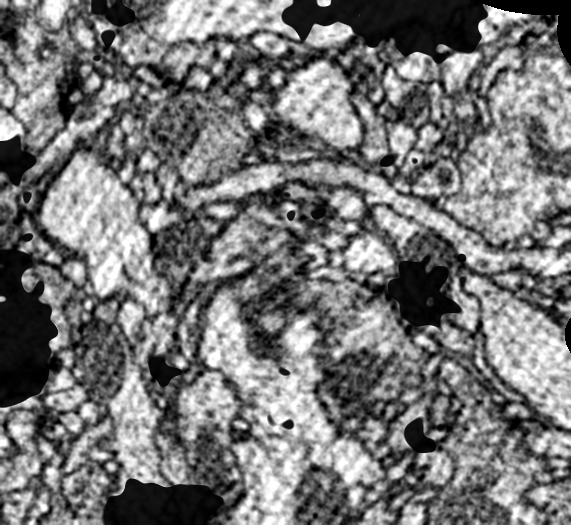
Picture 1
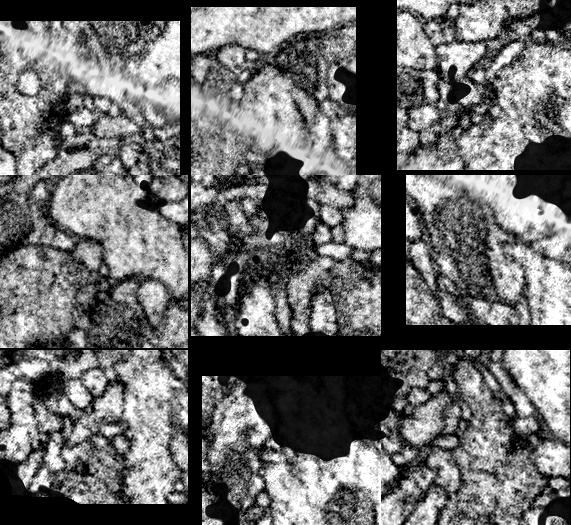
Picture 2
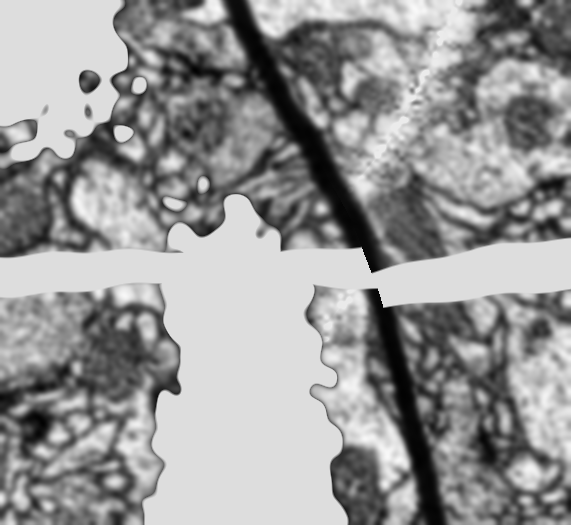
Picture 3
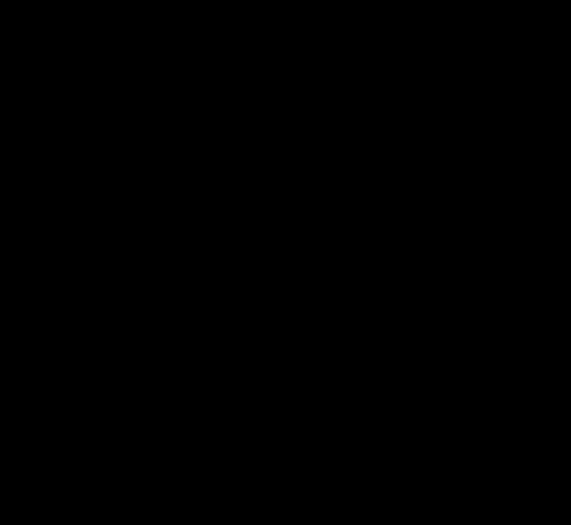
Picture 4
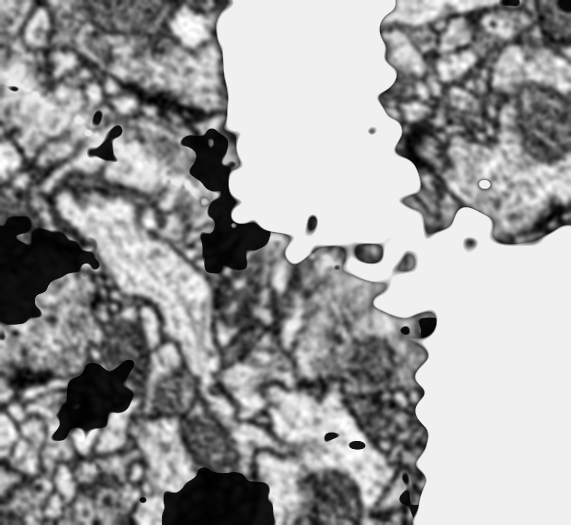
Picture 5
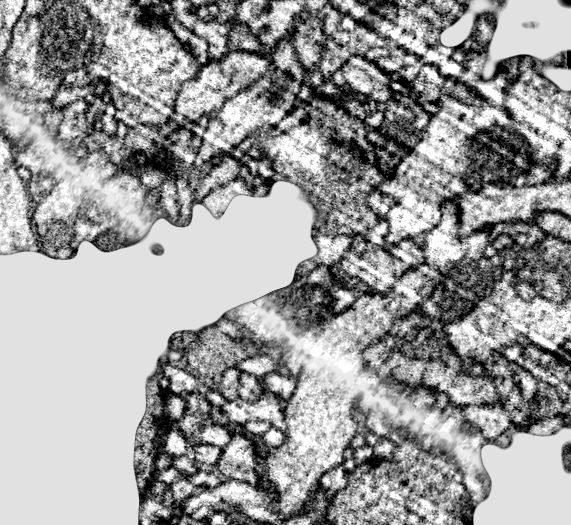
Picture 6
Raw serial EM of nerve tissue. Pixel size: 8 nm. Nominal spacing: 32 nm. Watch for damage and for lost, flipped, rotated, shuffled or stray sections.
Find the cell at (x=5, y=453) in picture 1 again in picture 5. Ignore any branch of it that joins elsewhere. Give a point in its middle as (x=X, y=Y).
(x=4, y=435)

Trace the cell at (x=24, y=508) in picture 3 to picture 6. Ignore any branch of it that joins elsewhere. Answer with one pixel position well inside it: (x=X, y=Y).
(x=543, y=429)

